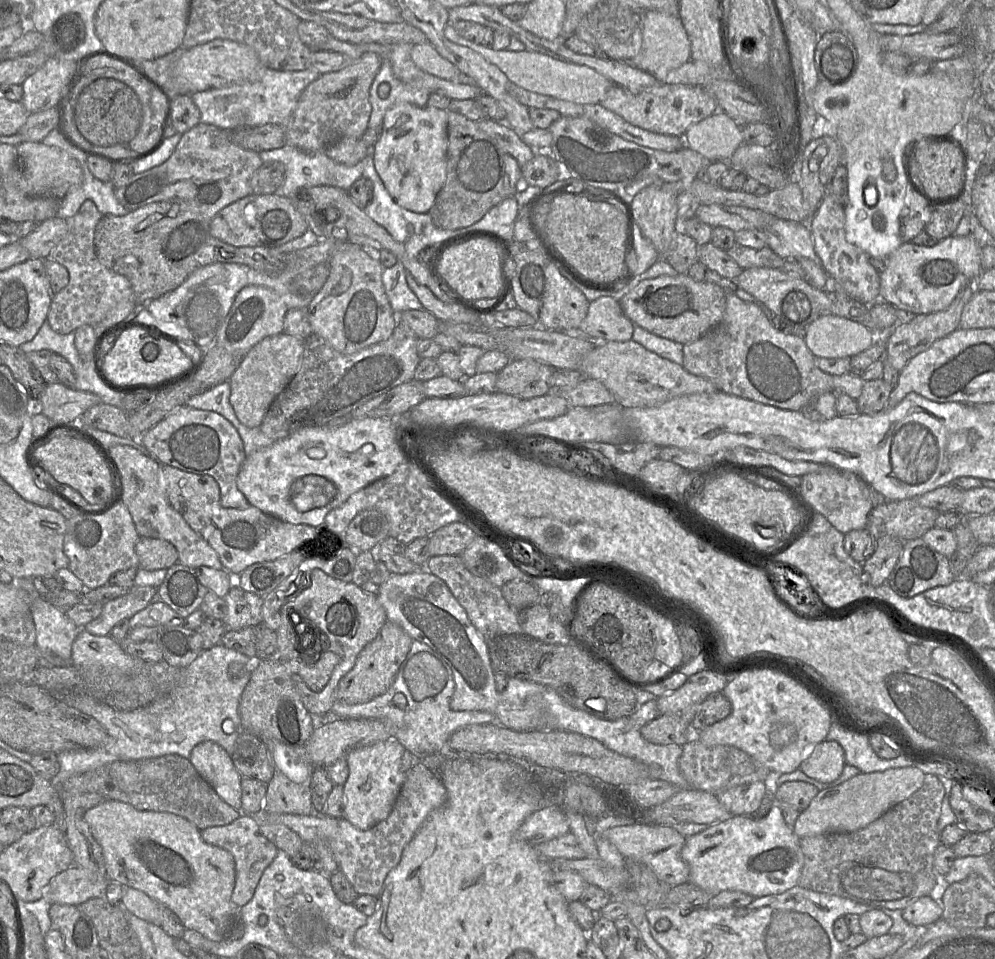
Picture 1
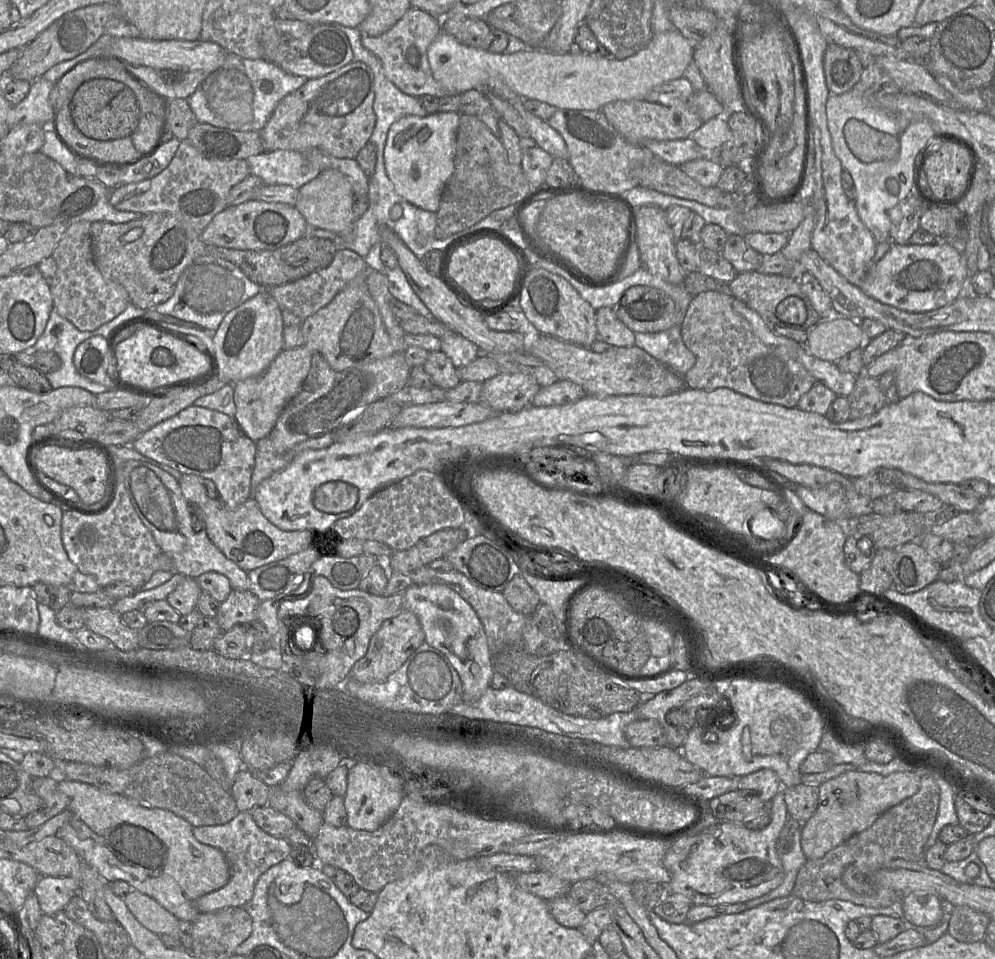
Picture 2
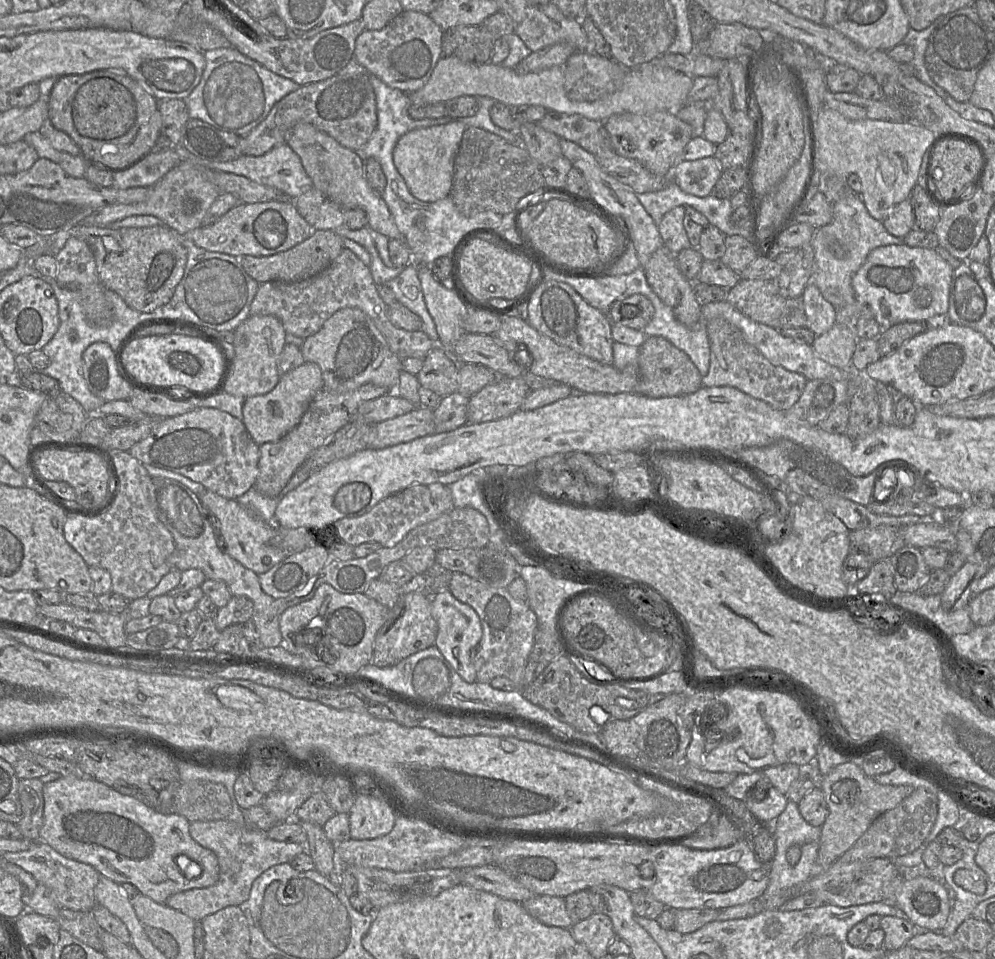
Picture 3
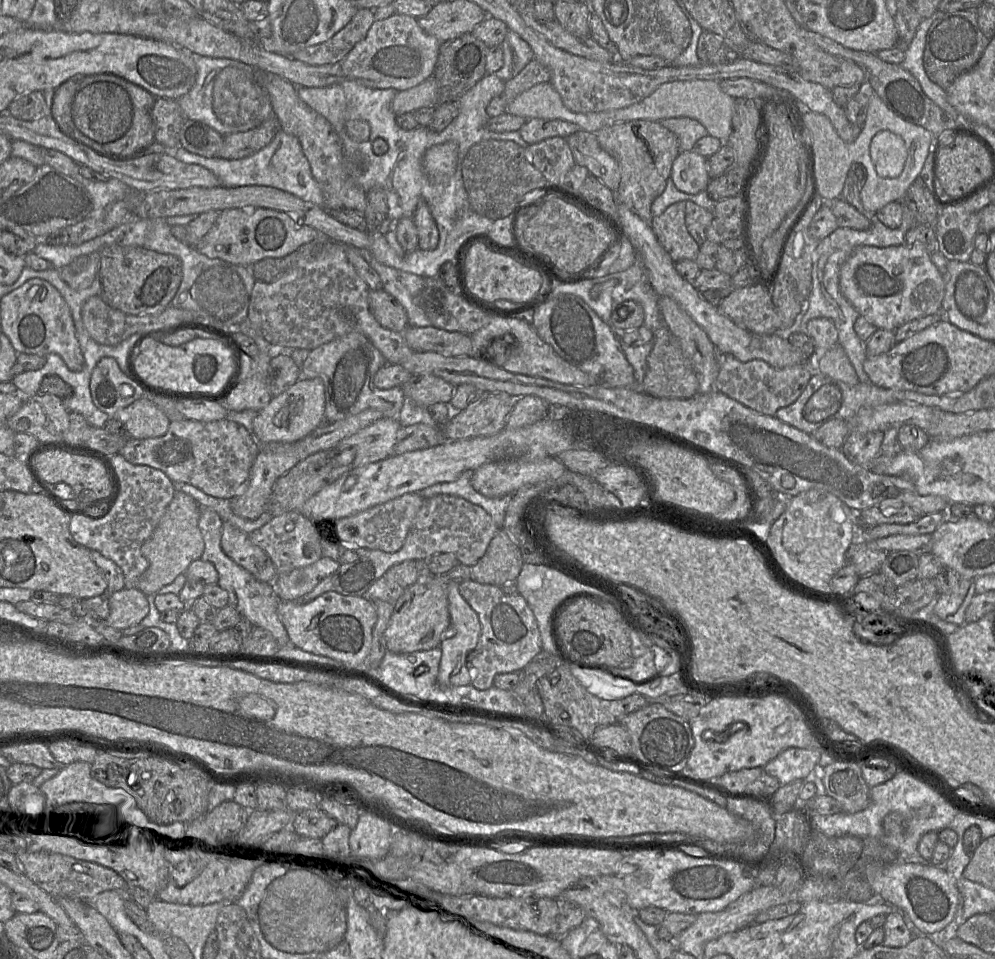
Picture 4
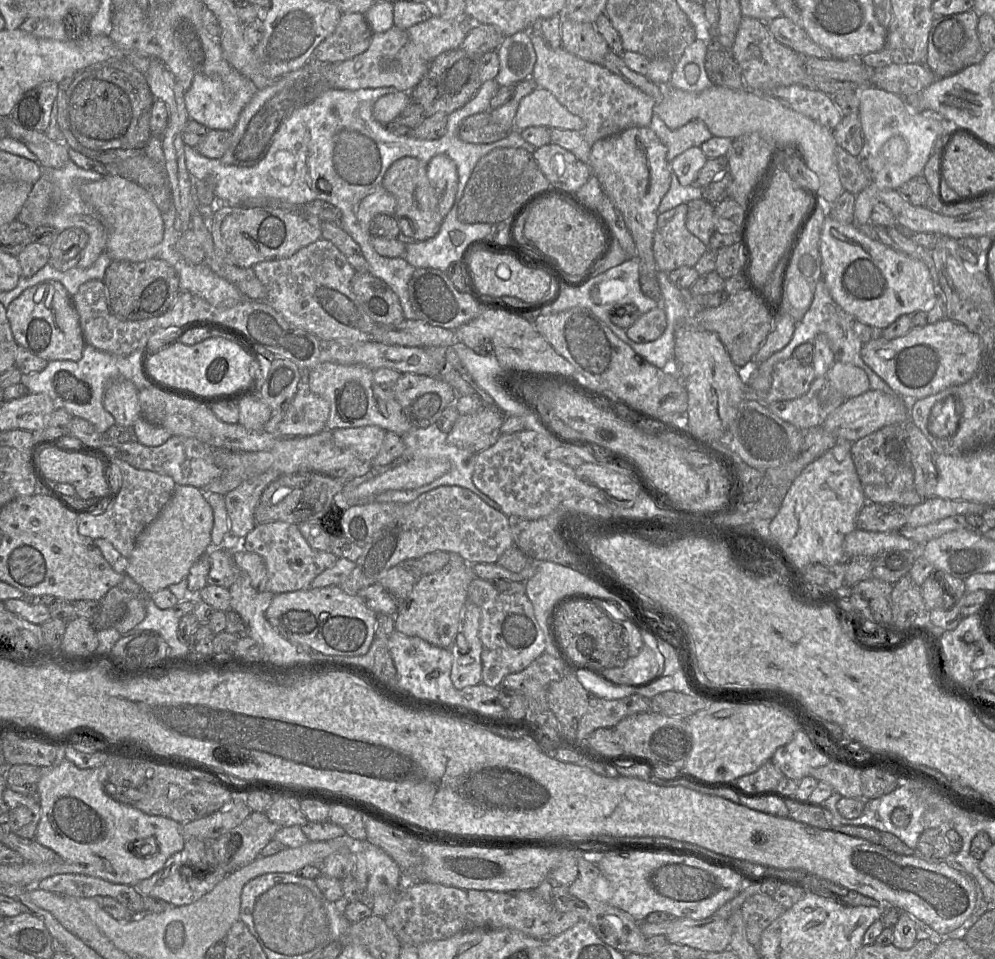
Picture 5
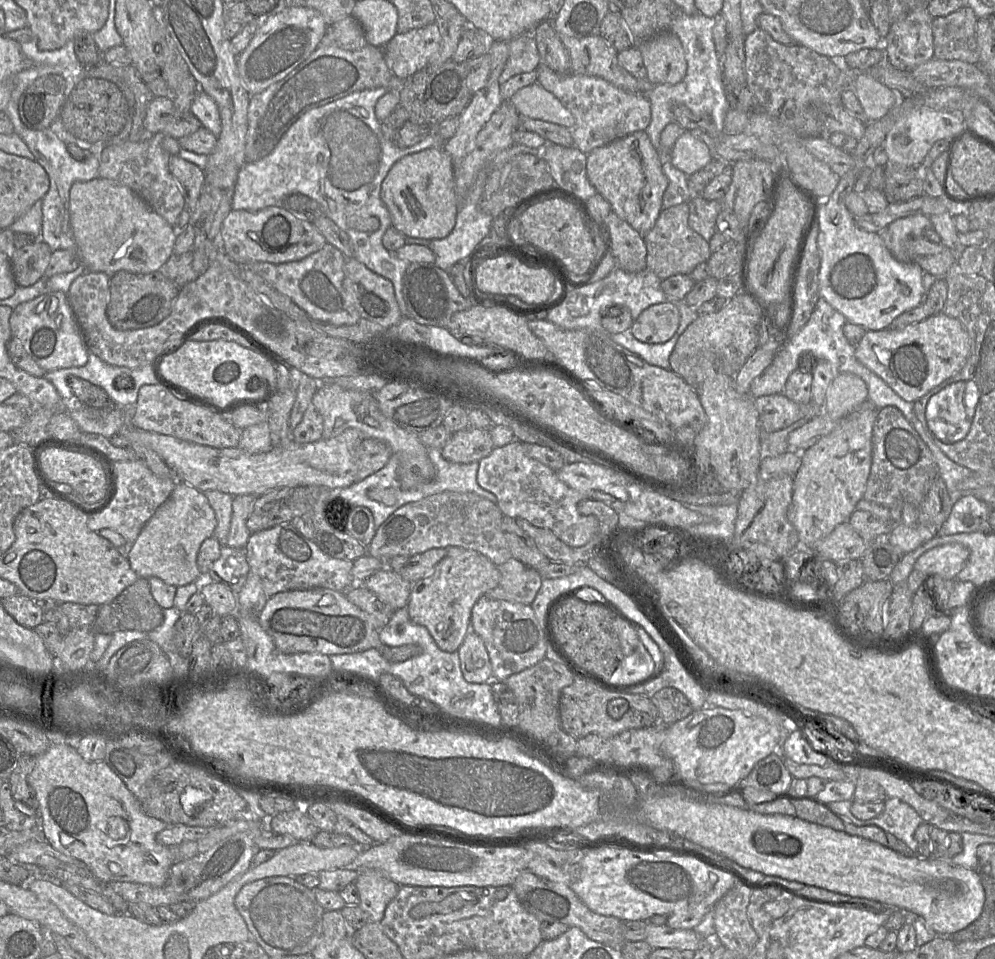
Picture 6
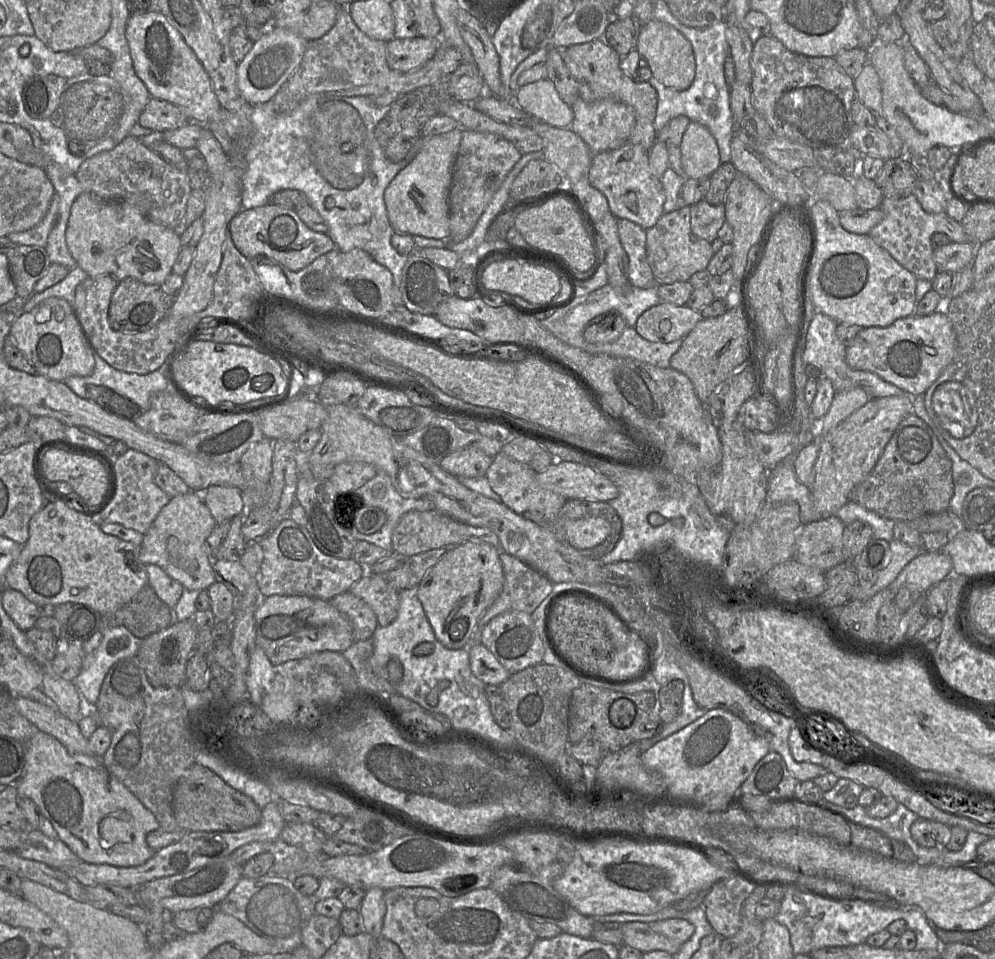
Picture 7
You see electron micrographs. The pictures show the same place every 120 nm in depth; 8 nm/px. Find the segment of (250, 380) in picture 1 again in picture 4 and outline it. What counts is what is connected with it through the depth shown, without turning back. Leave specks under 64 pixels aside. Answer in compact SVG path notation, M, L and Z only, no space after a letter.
M320 378L298 379L296 383L259 411L253 420L253 435L262 444L293 443L303 439L325 422L325 386Z

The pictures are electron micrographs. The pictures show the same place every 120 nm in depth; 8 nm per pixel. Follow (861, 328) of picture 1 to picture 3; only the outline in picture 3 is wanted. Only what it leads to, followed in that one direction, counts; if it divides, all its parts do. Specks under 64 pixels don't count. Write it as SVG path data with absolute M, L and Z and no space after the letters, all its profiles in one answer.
M836 323L830 330L816 336L811 345L815 354L828 364L849 369L858 338L848 326Z

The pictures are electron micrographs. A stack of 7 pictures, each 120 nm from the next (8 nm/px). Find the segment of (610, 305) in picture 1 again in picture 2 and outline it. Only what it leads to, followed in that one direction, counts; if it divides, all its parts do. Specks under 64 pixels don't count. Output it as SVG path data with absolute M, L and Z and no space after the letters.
M602 307L596 310L595 322L597 339L617 347L635 345L635 333L617 317L612 307Z

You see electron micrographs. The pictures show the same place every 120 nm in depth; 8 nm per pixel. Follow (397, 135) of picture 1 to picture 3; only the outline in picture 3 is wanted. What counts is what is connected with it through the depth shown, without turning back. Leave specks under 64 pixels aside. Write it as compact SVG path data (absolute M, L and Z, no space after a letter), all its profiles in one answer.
M459 120L413 129L399 138L393 150L393 162L411 194L422 202L436 202L449 196L454 162L465 125Z

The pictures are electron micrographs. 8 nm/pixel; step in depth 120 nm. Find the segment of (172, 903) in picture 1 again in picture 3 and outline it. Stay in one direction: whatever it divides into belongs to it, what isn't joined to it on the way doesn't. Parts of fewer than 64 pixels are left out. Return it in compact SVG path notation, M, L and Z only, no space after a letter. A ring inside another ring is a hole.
M62 776L55 781L45 783L43 796L44 812L39 840L49 844L67 858L91 865L101 876L119 884L133 884L141 894L156 903L166 904L168 898L176 893L206 888L214 885L219 879L216 854L191 837L191 822L184 816L156 811L138 799L123 795L89 777ZM188 863L195 867L197 874L185 872L189 870Z

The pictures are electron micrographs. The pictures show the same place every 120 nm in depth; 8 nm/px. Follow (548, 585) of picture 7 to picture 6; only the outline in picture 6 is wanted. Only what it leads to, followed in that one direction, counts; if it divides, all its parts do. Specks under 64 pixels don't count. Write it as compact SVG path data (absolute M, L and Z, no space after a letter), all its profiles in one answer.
M513 557L498 568L500 582L485 596L495 600L531 605L543 580L539 572Z

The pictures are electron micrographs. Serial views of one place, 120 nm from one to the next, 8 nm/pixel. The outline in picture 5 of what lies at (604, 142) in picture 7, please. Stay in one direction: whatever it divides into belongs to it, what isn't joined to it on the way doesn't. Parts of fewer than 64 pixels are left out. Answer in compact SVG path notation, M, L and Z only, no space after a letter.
M528 31L536 53L531 77L537 86L550 91L572 114L584 121L581 134L589 145L631 127L649 127L655 100L626 83L601 64L585 61L563 47L552 48L542 37Z

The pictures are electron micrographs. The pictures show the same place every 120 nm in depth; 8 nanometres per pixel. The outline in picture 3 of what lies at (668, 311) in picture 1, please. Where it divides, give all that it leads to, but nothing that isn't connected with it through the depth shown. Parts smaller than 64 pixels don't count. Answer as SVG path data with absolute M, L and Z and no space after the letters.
M633 294L625 299L615 301L608 317L613 324L643 330L654 315L652 302L642 294Z

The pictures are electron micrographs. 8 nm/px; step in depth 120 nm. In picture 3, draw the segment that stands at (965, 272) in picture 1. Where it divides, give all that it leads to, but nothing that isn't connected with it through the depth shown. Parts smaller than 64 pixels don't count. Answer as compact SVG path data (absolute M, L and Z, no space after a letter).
M904 242L873 249L852 278L852 287L859 300L866 303L874 317L883 325L903 322L925 322L931 317L947 314L953 267L935 249L909 247Z

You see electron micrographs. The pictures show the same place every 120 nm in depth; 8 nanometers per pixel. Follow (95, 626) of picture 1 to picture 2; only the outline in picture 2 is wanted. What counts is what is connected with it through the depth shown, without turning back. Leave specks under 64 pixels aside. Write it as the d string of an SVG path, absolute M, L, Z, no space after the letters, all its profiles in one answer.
M174 572L172 578L162 585L146 591L136 591L134 594L121 598L111 607L118 614L132 610L144 611L147 604L158 600L166 600L185 576Z

